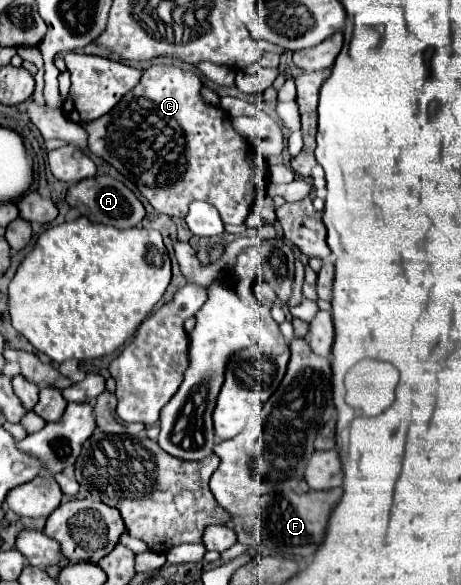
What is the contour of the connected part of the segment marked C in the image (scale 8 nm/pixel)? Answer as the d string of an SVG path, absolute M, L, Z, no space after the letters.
M162 63L150 65L140 83L126 93L110 113L84 125L88 131L88 149L128 177L158 213L184 219L188 205L200 199L214 205L224 223L242 225L246 223L250 207L256 201L252 179L256 153L242 137L238 137L228 115L220 107L204 103L200 89L202 81L194 67Z

